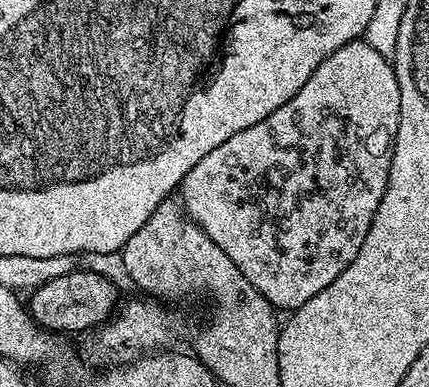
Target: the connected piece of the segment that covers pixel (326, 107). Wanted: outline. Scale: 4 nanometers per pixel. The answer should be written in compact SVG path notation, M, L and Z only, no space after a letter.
M364 39L353 41L340 47L340 51L332 51L332 55L328 55L328 59L324 59L324 63L320 63L320 67L312 71L312 75L308 75L308 83L304 83L304 87L300 87L300 91L296 91L296 95L292 95L292 99L288 99L284 107L276 107L276 111L272 111L268 119L260 119L260 123L252 123L252 127L236 131L232 139L227 139L225 143L220 143L220 147L208 151L208 155L204 155L204 159L200 159L200 163L196 163L196 167L192 167L188 175L184 175L180 186L180 204L186 216L200 226L204 235L208 235L208 239L212 239L212 243L216 243L216 247L220 247L220 251L224 251L224 255L228 255L228 259L236 263L236 267L240 267L240 275L244 275L244 279L248 279L248 283L252 283L252 287L256 287L256 291L260 291L260 295L264 295L264 299L268 299L275 310L299 309L304 303L308 303L308 299L316 299L316 295L320 295L320 291L324 291L324 287L328 287L328 283L336 280L340 271L344 271L344 267L348 267L348 263L356 259L356 251L360 251L364 235L368 235L372 227L376 207L380 207L380 199L388 187L399 123L400 83L396 83L391 58L368 47Z

